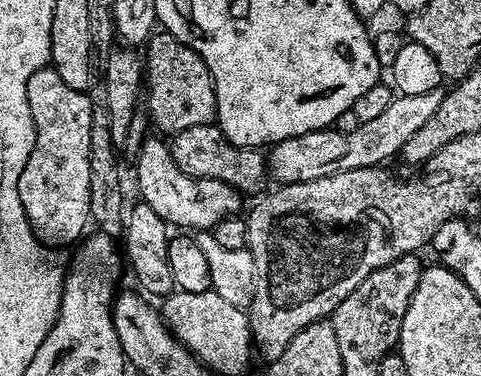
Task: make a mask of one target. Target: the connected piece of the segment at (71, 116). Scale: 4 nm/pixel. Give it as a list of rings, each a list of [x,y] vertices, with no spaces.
[[[51,67],[30,75],[26,99],[36,128],[36,149],[30,151],[30,159],[26,159],[26,167],[22,167],[22,175],[18,179],[18,199],[24,208],[28,226],[49,247],[79,242],[85,236],[91,218],[91,99],[85,90],[64,83],[62,75]]]

